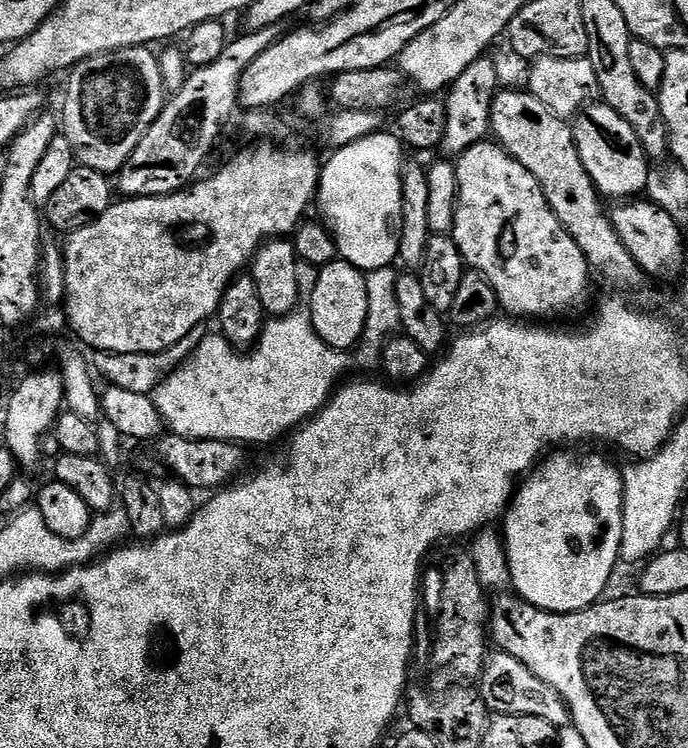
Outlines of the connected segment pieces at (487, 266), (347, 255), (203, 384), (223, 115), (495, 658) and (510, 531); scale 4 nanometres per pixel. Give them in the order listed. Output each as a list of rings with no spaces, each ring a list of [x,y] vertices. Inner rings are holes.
[[[481,142],[470,146],[458,157],[455,165],[458,176],[458,192],[456,194],[456,217],[450,235],[455,240],[465,265],[473,272],[480,272],[486,278],[486,282],[490,282],[490,286],[494,286],[494,294],[498,298],[501,309],[509,317],[523,318],[528,322],[540,322],[543,321],[540,320],[543,316],[564,316],[580,305],[585,300],[588,290],[588,276],[590,277],[588,260],[582,254],[582,250],[578,250],[578,242],[574,242],[574,238],[570,238],[570,234],[566,234],[566,230],[562,226],[562,222],[558,222],[554,210],[550,210],[550,206],[546,202],[546,194],[534,178],[534,174],[530,174],[530,170],[526,170],[526,166],[519,164],[509,152],[504,151],[495,142]]]
[[[381,130],[374,133],[373,136],[362,138],[358,142],[350,142],[350,146],[335,149],[335,151],[329,155],[332,157],[326,160],[326,163],[320,169],[318,208],[320,204],[320,212],[324,215],[324,217],[322,217],[323,223],[326,225],[330,235],[334,238],[339,259],[346,261],[348,264],[352,264],[365,274],[395,265],[400,255],[400,231],[402,230],[402,174],[400,172],[406,163],[406,157],[404,157],[404,153],[406,152],[402,147],[399,135],[393,134],[392,132],[391,134],[388,133],[387,130]]]
[[[297,310],[285,316],[269,319],[249,352],[233,348],[232,343],[225,340],[219,334],[209,334],[176,369],[157,385],[154,391],[156,409],[160,415],[163,427],[173,436],[184,436],[187,440],[231,440],[232,443],[241,446],[249,446],[248,444],[272,444],[279,436],[285,435],[284,437],[287,437],[289,433],[299,428],[305,420],[312,419],[328,403],[329,398],[332,397],[333,392],[336,391],[341,383],[342,377],[340,375],[343,372],[350,371],[352,368],[352,360],[348,356],[351,355],[347,351],[331,348],[326,342],[322,342],[320,335],[312,329],[311,315],[307,311],[303,312],[303,310]]]
[[[284,24],[266,26],[253,32],[245,31],[244,36],[237,40],[236,37],[229,39],[218,62],[210,62],[210,66],[195,69],[185,79],[184,85],[171,93],[150,130],[146,130],[142,142],[134,146],[134,154],[130,154],[128,161],[120,167],[114,180],[119,195],[124,198],[168,196],[189,187],[197,179],[196,171],[211,154],[224,123],[231,118],[232,111],[237,111],[240,78],[246,66],[250,66],[250,62],[254,62],[262,50],[270,50],[270,46],[274,46],[274,42],[278,42],[285,31]]]
[[[499,650],[493,651],[484,662],[484,672],[478,681],[478,691],[486,702],[489,713],[498,716],[533,716],[550,722],[557,730],[569,723],[570,717],[564,700],[538,674],[534,674],[518,658]]]
[[[560,450],[552,454],[557,456],[549,455],[517,487],[502,520],[502,539],[508,550],[508,565],[512,575],[511,587],[516,587],[513,588],[515,595],[542,612],[577,612],[597,603],[607,593],[604,591],[620,560],[624,509],[624,477],[621,469],[616,469],[610,461],[600,456],[584,456],[579,460],[568,452],[571,451]]]

